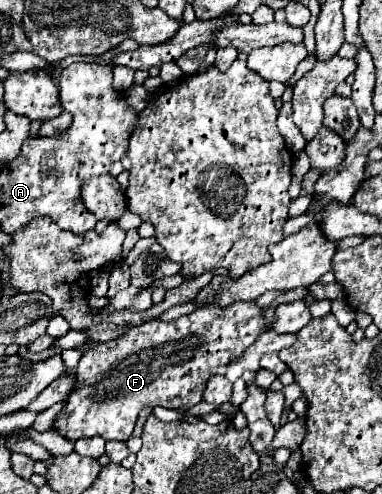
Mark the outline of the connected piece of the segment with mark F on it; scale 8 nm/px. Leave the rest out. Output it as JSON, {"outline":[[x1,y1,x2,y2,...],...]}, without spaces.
{"outline":[[236,302,232,306,206,306,198,308,196,312,182,316,178,320,162,322,146,322,134,330,130,330,126,336,106,342,106,344,96,344,90,346,80,344,78,350,82,350,82,358,78,362,78,372,76,372,76,386,66,402,66,406,56,414,54,424,50,430,58,432,60,436,68,440,78,440,78,438,92,438,92,436,102,436,104,440,128,440,136,416,144,406,164,406,170,410,186,412,194,404,202,402,202,390,206,388,206,382,210,376,216,374,226,374,226,366,242,356,242,350,250,346,260,334,264,334,264,316,262,308,258,308,254,302]]}

